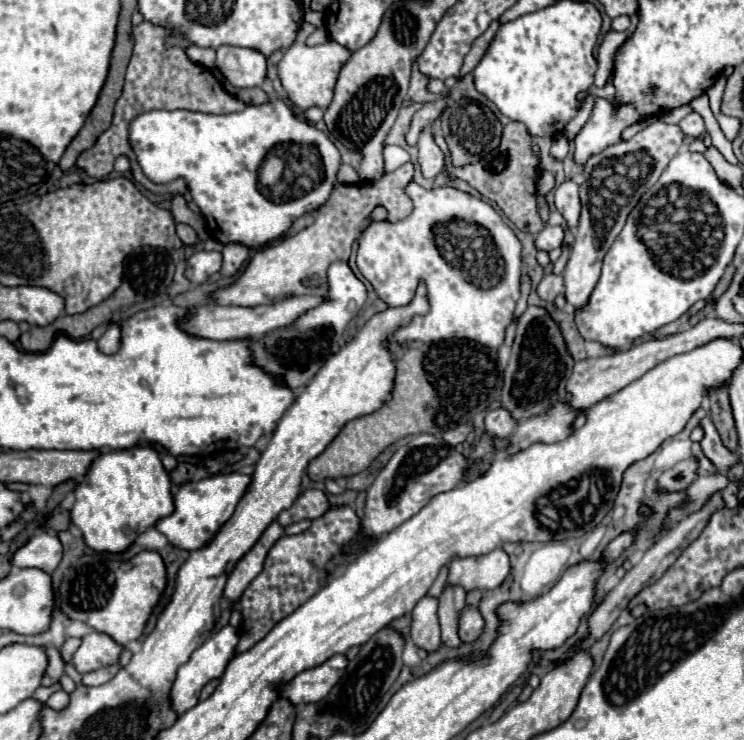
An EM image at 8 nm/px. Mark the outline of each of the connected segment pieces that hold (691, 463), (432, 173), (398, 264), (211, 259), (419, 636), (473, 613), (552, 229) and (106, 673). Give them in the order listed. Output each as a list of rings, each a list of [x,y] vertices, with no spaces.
[[[692,456],[682,462],[676,462],[672,468],[664,470],[656,480],[656,488],[658,488],[658,492],[682,492],[696,478],[698,478],[698,460]]]
[[[426,128],[420,136],[418,142],[418,158],[420,158],[420,168],[424,178],[436,178],[438,174],[446,172],[446,162],[444,162],[444,152],[434,144],[434,138],[430,130]]]
[[[410,182],[406,186],[406,194],[410,196],[410,200],[414,202],[414,210],[400,222],[396,224],[390,224],[390,222],[376,222],[368,228],[368,232],[364,232],[364,236],[360,236],[358,244],[358,268],[360,272],[364,274],[366,280],[370,280],[370,284],[374,286],[376,294],[388,304],[388,306],[400,306],[404,304],[406,300],[410,300],[414,296],[414,290],[416,290],[416,284],[418,280],[424,280],[426,282],[426,288],[428,288],[428,300],[430,300],[430,312],[426,316],[414,316],[414,320],[406,326],[406,328],[400,328],[394,338],[396,342],[412,342],[412,340],[420,340],[420,342],[438,342],[438,340],[450,340],[450,338],[468,338],[468,340],[474,340],[486,348],[498,348],[504,344],[504,330],[508,326],[508,322],[512,320],[514,316],[514,308],[516,308],[516,302],[520,298],[520,272],[522,272],[522,254],[520,254],[520,242],[516,240],[514,232],[502,222],[502,218],[496,214],[496,210],[486,204],[484,200],[478,200],[474,196],[468,196],[452,186],[446,186],[446,188],[432,188],[432,190],[424,190],[422,186],[418,186],[416,182]]]
[[[198,250],[188,260],[186,278],[194,284],[202,284],[208,280],[208,276],[216,274],[220,270],[220,252],[206,252]]]
[[[424,596],[412,610],[412,642],[426,652],[436,652],[442,644],[436,610],[438,600],[432,596]]]
[[[466,606],[464,614],[460,616],[460,628],[458,628],[462,642],[466,642],[466,644],[476,642],[480,638],[482,630],[484,630],[484,618],[480,616],[480,612],[476,608]]]
[[[546,226],[542,232],[536,234],[536,248],[538,250],[554,250],[564,242],[564,228],[562,226]]]
[[[108,666],[108,668],[100,668],[100,670],[94,670],[94,672],[88,672],[88,674],[82,676],[82,684],[84,686],[100,686],[100,684],[106,684],[116,674],[116,670],[120,670],[120,666]]]

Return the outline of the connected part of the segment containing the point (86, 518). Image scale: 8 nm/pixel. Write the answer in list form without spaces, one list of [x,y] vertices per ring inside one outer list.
[[[150,446],[106,452],[92,462],[86,480],[74,490],[76,502],[72,506],[72,522],[82,530],[86,546],[94,552],[122,554],[136,542],[138,534],[174,512],[174,496],[170,490],[168,472],[158,452]]]

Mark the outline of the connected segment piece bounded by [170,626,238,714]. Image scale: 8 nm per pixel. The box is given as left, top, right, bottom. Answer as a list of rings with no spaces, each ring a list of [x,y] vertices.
[[[224,626],[222,630],[218,630],[216,634],[212,634],[192,656],[186,664],[182,664],[178,668],[178,674],[176,674],[176,680],[174,680],[174,686],[172,686],[172,692],[170,692],[170,702],[172,702],[172,710],[176,714],[184,714],[188,708],[192,708],[198,698],[200,698],[200,690],[206,682],[210,682],[212,678],[220,678],[226,664],[230,662],[230,658],[234,656],[234,648],[238,644],[238,632],[236,628],[232,626]]]

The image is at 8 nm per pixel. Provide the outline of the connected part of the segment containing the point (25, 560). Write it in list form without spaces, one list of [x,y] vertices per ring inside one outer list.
[[[38,532],[30,538],[26,546],[22,546],[14,556],[12,564],[16,568],[38,568],[52,574],[62,560],[62,542],[58,536],[48,532]]]

